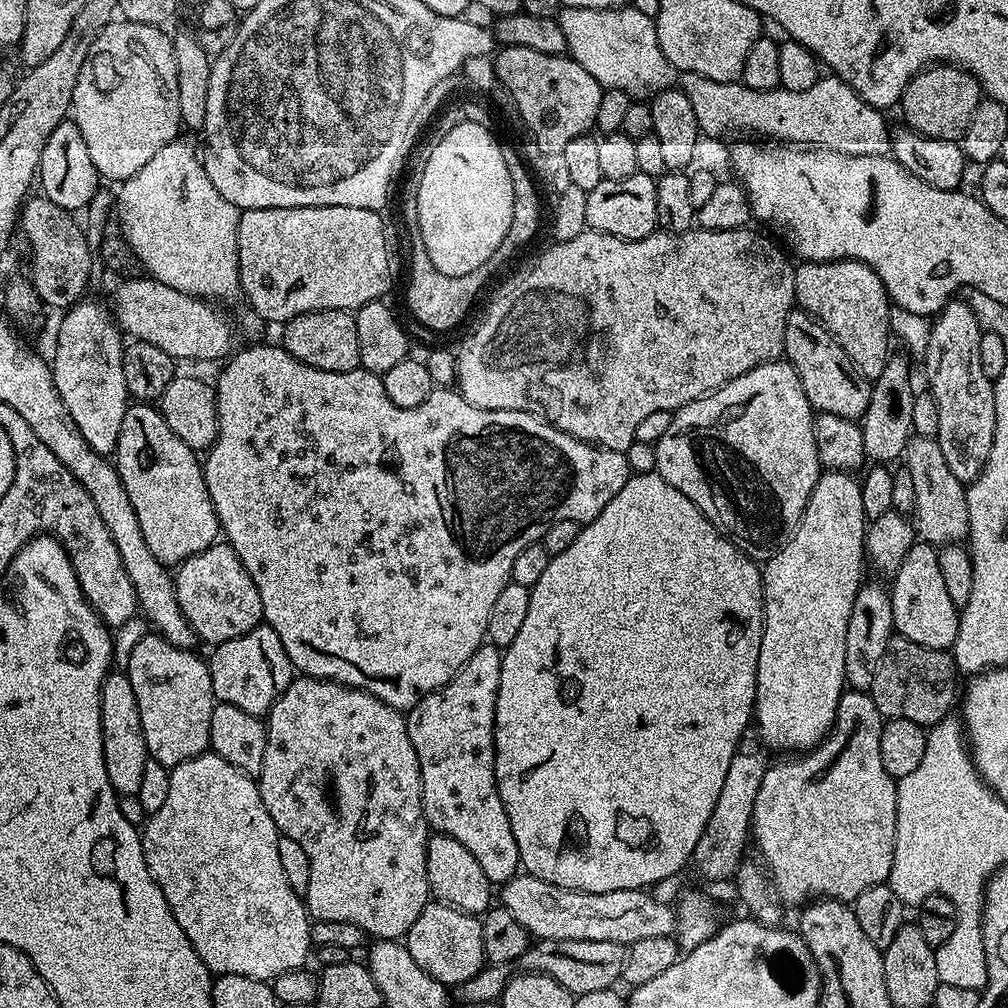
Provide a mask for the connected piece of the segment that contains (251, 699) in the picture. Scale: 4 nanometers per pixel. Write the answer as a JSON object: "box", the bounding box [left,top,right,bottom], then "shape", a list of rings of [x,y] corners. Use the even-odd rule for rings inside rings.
{"box":[208,626,294,717],"shape":[[[267,626],[250,630],[238,638],[230,638],[230,642],[215,645],[211,652],[208,669],[213,697],[221,704],[238,706],[238,710],[246,710],[246,714],[251,716],[263,717],[267,714],[272,709],[272,703],[294,679],[294,669],[282,646],[282,638],[278,638],[278,634]]]}

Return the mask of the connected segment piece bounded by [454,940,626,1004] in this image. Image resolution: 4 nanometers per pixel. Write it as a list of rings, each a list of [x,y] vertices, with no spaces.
[[[536,940],[529,943],[520,957],[513,963],[496,963],[485,965],[474,978],[468,979],[466,982],[455,987],[454,998],[464,1004],[486,1004],[488,1002],[495,1003],[499,1001],[500,996],[505,990],[506,985],[515,975],[516,969],[520,972],[536,972],[540,976],[549,976],[554,978],[554,982],[558,982],[558,986],[562,986],[567,992],[571,992],[573,997],[582,994],[590,994],[593,990],[606,990],[613,987],[617,981],[623,977],[624,968],[540,968],[536,971],[536,966],[540,966],[540,962],[546,960],[546,952],[548,950],[558,950],[558,952],[566,952],[574,958],[580,960],[588,960],[588,962],[612,962],[612,964],[624,964],[626,955],[625,945],[618,942],[594,942],[593,940]]]

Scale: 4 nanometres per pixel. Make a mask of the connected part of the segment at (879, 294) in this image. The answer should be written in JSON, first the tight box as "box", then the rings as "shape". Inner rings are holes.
{"box":[794,260,893,381],"shape":[[[831,260],[830,262],[800,262],[795,265],[796,277],[794,278],[794,290],[796,291],[796,304],[805,312],[809,312],[819,324],[846,350],[846,358],[854,362],[854,367],[858,374],[862,374],[866,379],[874,381],[882,370],[886,370],[890,349],[890,310],[893,305],[888,298],[888,291],[882,286],[882,278],[857,260]]]}

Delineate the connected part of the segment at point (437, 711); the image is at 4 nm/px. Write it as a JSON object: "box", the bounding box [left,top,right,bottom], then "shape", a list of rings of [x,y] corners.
{"box":[406,642,521,886],"shape":[[[485,642],[481,644],[478,650],[474,650],[474,654],[470,654],[470,658],[466,662],[466,666],[462,666],[462,670],[452,681],[446,686],[442,686],[438,690],[434,690],[430,694],[426,694],[412,708],[407,709],[406,719],[408,722],[408,733],[410,734],[410,742],[416,751],[418,758],[418,766],[420,767],[420,781],[422,782],[422,802],[424,803],[424,817],[428,820],[428,827],[433,833],[441,836],[449,836],[454,838],[454,842],[462,842],[462,846],[466,846],[466,850],[470,850],[470,854],[474,854],[474,859],[478,862],[478,866],[482,866],[482,870],[486,874],[486,878],[493,886],[501,886],[511,880],[513,876],[521,871],[520,855],[518,854],[518,842],[514,842],[514,830],[510,830],[510,818],[506,818],[506,806],[502,802],[502,798],[498,794],[498,786],[496,785],[496,751],[494,750],[494,718],[496,717],[496,703],[498,702],[498,682],[502,674],[502,652],[495,644]]]}

